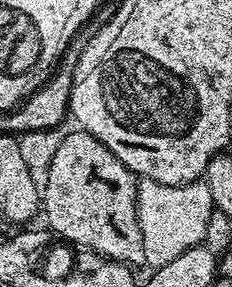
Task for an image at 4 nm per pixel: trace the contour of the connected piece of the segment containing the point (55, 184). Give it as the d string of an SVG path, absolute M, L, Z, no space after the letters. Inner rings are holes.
M74 130L59 140L51 165L47 168L47 181L41 184L41 212L47 215L47 224L60 236L60 241L80 249L96 252L106 260L116 260L122 264L141 266L147 264L145 246L142 244L142 230L138 220L138 188L135 173L129 171L125 162L109 150L93 134Z

